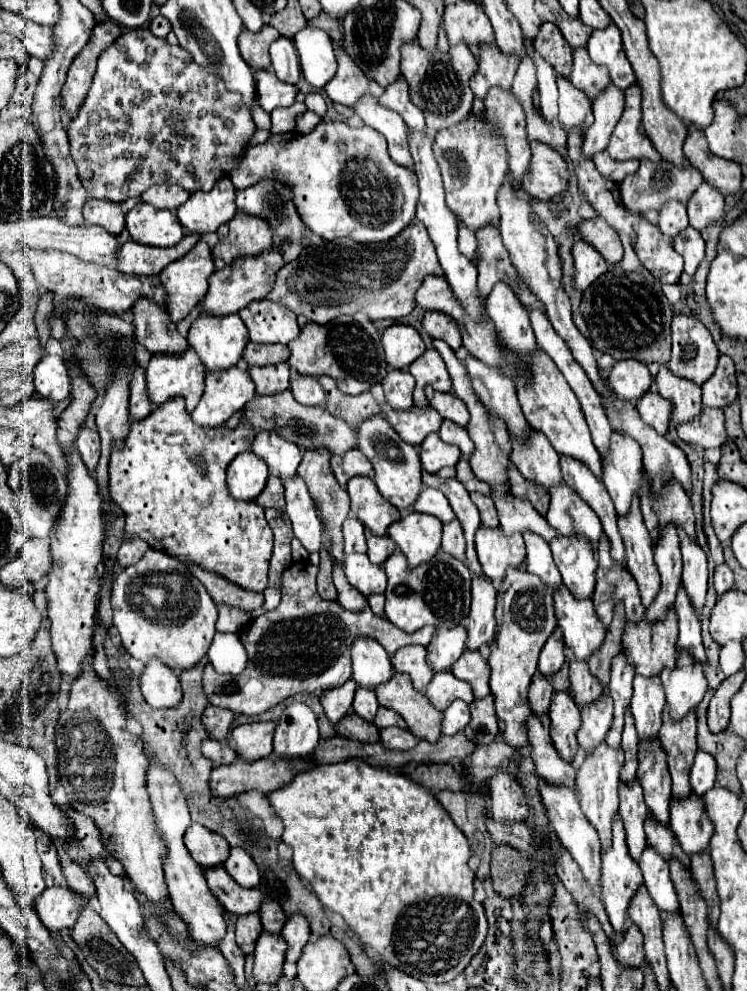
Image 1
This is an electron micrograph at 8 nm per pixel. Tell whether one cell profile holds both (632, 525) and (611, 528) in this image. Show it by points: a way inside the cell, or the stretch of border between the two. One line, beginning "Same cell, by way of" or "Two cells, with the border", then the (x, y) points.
Two cells, with the border (618, 517), (617, 522), (619, 532), (622, 536), (622, 539), (624, 540), (625, 545), (626, 560), (624, 565)

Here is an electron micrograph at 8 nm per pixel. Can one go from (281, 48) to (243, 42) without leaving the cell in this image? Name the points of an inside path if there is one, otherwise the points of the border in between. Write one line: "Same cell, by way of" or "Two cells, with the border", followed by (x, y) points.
Two cells, with the border (271, 70), (271, 57), (269, 54), (269, 48), (270, 45), (274, 41), (276, 41), (276, 39), (279, 39), (281, 36)

